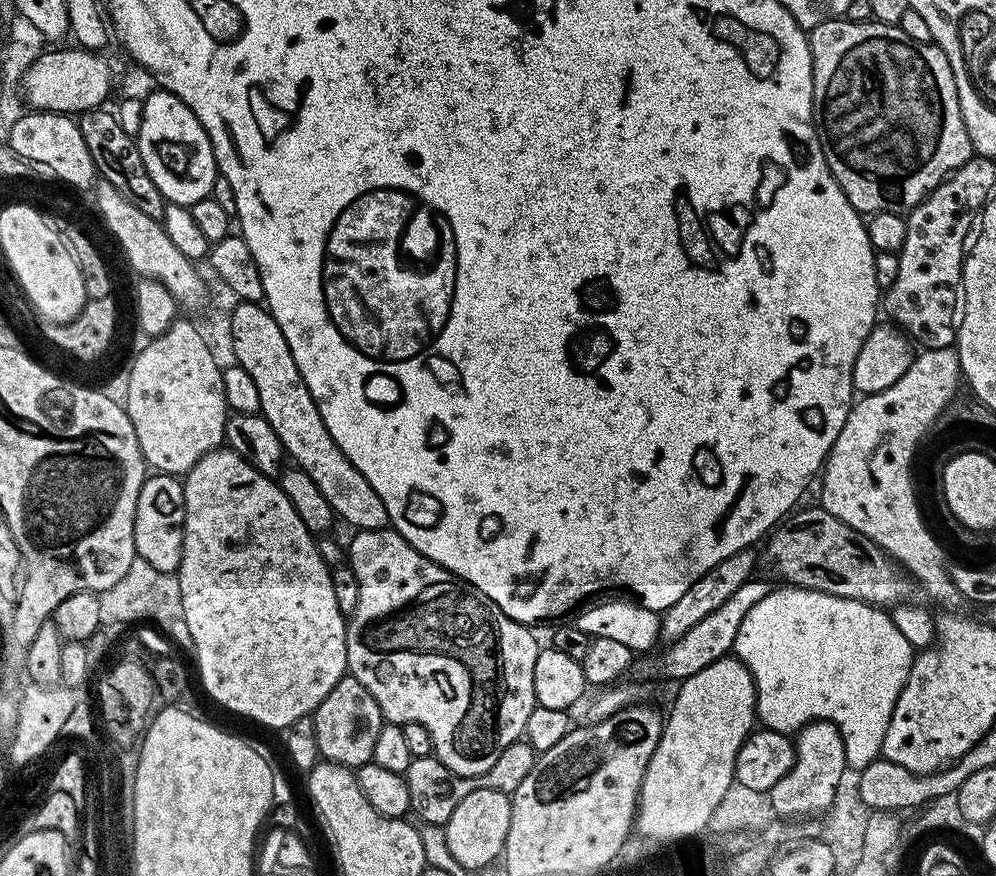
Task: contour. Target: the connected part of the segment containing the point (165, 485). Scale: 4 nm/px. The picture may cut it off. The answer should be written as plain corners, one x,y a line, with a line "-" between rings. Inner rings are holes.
153,473
145,477
135,511
134,540
136,555
161,573
175,573
184,549
185,490
179,477

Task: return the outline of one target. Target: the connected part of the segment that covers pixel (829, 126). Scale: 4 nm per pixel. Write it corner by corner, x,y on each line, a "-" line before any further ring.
826,18
816,28
811,29
808,45
812,51
812,120
816,124
816,133
820,139
822,154
826,158
826,166
830,174
834,174
838,186
842,186
850,206
854,206
856,212
907,214
914,206
922,203
948,175
972,159
972,143
970,134
966,134
966,122
962,118
962,106
958,102
954,74
950,70
950,62
946,62
946,54
942,54
938,45
914,42
914,38
906,38
904,31
895,24
881,24
873,19
854,22
851,18

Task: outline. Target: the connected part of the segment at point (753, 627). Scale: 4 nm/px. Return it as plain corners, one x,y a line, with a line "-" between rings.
777,588
777,592
769,590
766,598
742,618
734,649
736,659
748,667
756,683
759,723
770,732
796,734
815,720
829,721
840,732
845,763
862,770
883,751
886,729
908,680
916,650
885,609
805,588

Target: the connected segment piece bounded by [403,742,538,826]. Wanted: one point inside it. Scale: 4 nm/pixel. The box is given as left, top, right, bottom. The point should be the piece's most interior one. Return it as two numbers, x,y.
434,790

